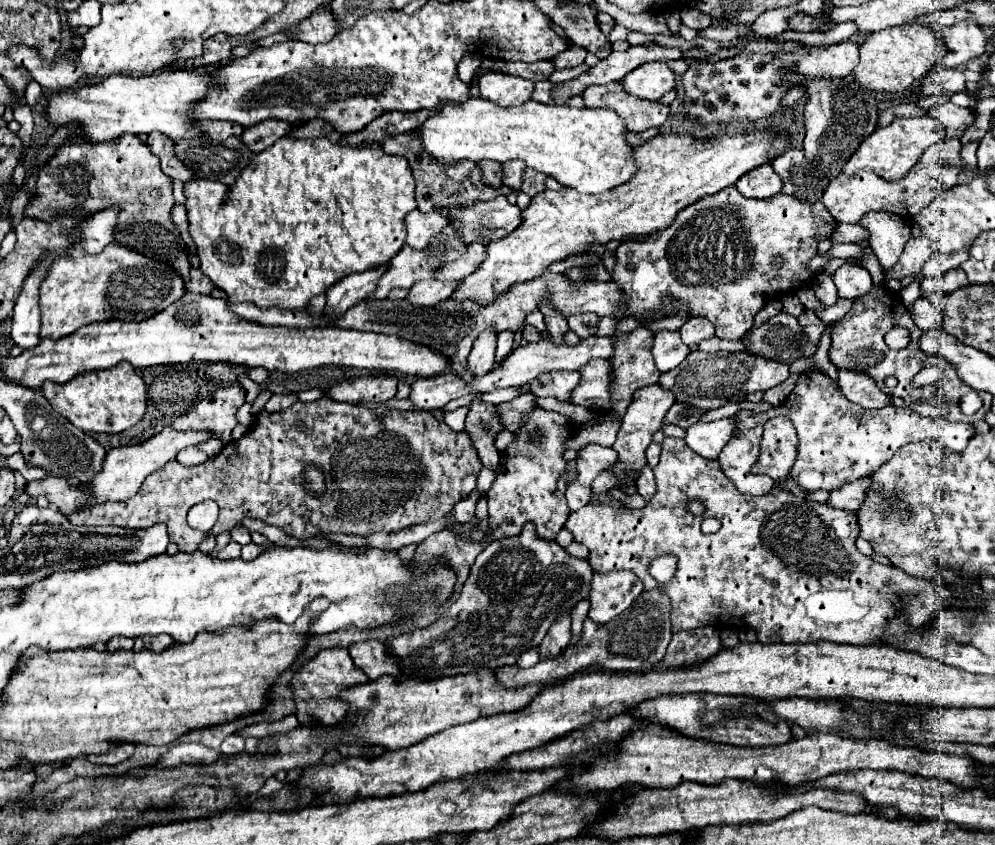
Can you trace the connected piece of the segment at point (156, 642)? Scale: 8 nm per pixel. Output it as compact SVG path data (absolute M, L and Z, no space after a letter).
M160 634L148 638L148 642L150 642L150 648L152 648L154 652L160 652L160 650L164 650L164 648L168 648L168 646L172 645L174 640L172 640L168 634Z

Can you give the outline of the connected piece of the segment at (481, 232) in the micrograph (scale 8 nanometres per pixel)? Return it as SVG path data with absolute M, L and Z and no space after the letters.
M498 196L490 202L464 204L460 208L448 208L450 222L467 244L489 244L508 236L518 228L522 214L518 206L512 206L506 196Z

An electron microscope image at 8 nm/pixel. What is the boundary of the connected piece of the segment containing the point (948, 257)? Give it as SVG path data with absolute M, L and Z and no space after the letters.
M960 250L960 252L954 252L954 254L934 252L922 268L922 278L938 278L948 270L958 268L966 260L966 254L968 254L968 250Z

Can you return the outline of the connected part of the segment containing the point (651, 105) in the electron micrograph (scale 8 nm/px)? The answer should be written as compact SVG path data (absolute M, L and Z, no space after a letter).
M610 82L604 86L592 86L582 92L584 104L589 108L614 110L624 118L628 132L644 132L648 128L658 128L668 118L668 106L658 106L658 102L640 100L624 92L624 84Z

